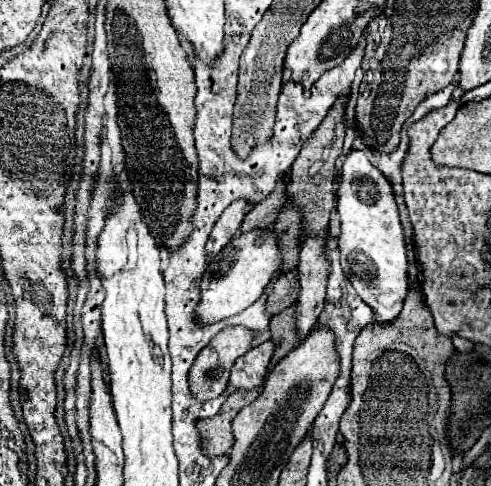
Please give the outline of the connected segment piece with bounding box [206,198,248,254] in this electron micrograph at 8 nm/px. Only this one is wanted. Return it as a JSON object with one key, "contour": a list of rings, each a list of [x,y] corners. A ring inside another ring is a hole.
{"contour":[[[236,200],[232,202],[224,212],[222,216],[218,218],[212,234],[210,234],[210,240],[206,242],[206,252],[208,254],[216,254],[218,250],[222,250],[238,232],[244,216],[246,216],[246,208],[248,208],[248,200]]]}

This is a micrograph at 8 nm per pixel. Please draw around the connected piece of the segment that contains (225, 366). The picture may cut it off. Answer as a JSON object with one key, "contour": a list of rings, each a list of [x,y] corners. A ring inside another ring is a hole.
{"contour":[[[244,326],[222,328],[214,336],[214,340],[210,340],[210,344],[198,354],[198,358],[190,370],[190,390],[192,390],[194,398],[200,402],[206,402],[206,400],[220,396],[228,386],[228,378],[230,378],[230,370],[232,370],[234,362],[240,356],[244,356],[252,346],[254,346],[254,332],[252,330],[248,330]]]}

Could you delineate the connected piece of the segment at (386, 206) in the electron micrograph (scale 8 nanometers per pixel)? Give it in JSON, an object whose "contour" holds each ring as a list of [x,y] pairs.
{"contour":[[[362,150],[346,154],[342,164],[342,180],[338,192],[338,212],[342,230],[338,236],[340,262],[348,280],[360,298],[378,316],[376,322],[392,322],[402,310],[408,294],[408,258],[406,240],[400,224],[400,212],[392,182],[370,164]]]}

